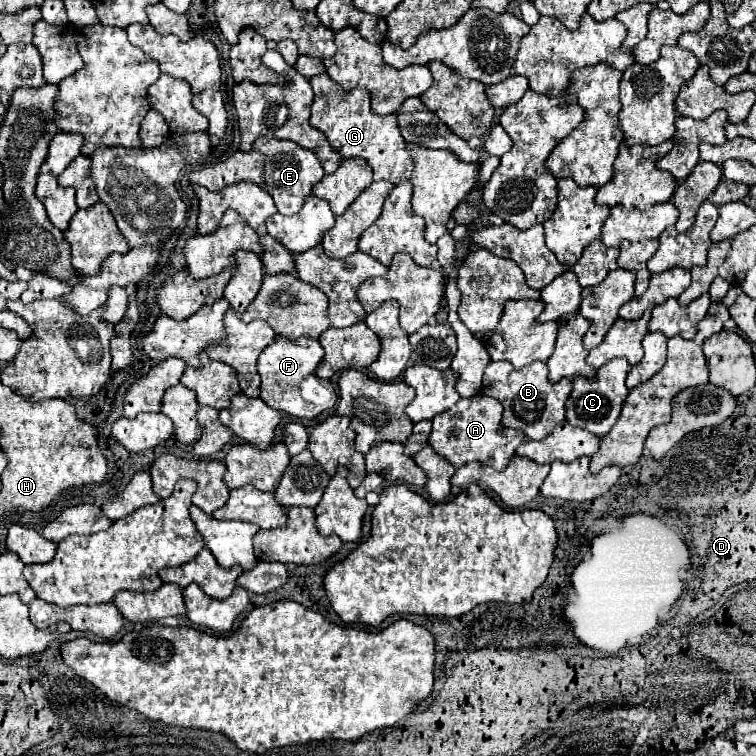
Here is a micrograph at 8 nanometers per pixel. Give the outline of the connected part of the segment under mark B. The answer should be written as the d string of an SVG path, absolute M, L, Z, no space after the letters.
M490 362L484 372L482 392L500 400L504 406L504 424L514 430L522 430L526 438L546 438L560 422L566 420L566 400L572 392L572 380L564 378L556 384L548 380L548 366L544 362L530 364L528 368L512 368L508 362Z

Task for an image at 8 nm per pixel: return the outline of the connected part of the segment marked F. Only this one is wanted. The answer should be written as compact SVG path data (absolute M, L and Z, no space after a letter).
M278 336L258 358L258 374L262 376L262 400L272 408L282 410L300 420L314 420L330 410L338 394L330 380L316 376L316 368L324 358L324 348L316 340L294 340L288 342Z

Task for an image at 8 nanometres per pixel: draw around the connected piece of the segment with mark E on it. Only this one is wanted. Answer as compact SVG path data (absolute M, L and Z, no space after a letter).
M262 136L254 142L250 152L236 152L226 162L192 172L190 180L192 184L204 186L212 192L220 192L222 188L230 184L238 184L238 182L254 182L274 198L278 212L292 216L302 210L306 198L312 194L312 186L320 182L322 176L324 176L324 170L312 150L306 150L292 140L276 140L276 138L268 140Z

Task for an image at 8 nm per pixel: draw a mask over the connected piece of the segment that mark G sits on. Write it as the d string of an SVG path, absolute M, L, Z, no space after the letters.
M328 74L316 76L316 80L310 80L310 84L314 88L310 124L326 134L328 142L342 158L364 158L374 172L374 180L400 184L414 176L414 160L406 150L406 140L400 134L396 114L380 116L372 112L366 88L360 86L352 92L344 92Z

